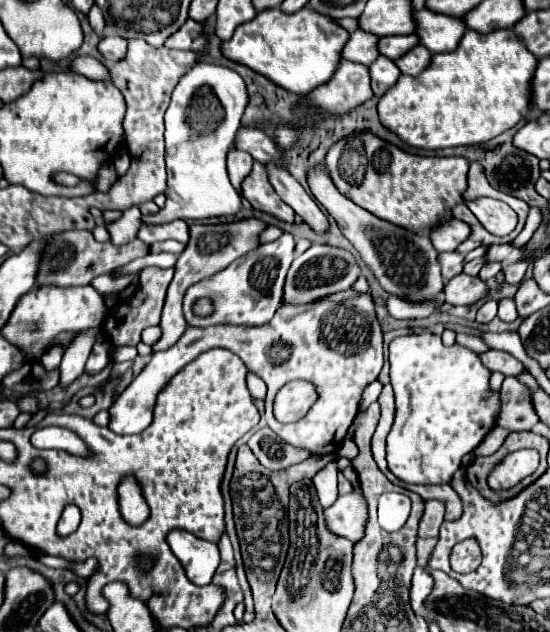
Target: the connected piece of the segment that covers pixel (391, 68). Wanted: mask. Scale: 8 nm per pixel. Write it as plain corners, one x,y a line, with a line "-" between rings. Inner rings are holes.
380,55
372,65
370,65
370,75
372,75
372,89
376,97
382,97
400,77
400,69
396,69
396,63
392,59
384,59

